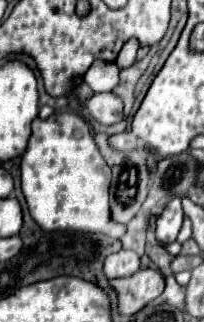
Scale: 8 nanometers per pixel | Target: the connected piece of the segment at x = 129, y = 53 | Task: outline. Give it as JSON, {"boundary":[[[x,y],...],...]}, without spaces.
{"boundary":[[[131,38],[131,40],[127,40],[125,42],[125,46],[121,48],[121,52],[119,52],[119,56],[117,56],[117,66],[119,68],[125,68],[125,66],[131,66],[133,64],[133,60],[135,60],[135,54],[137,54],[137,48],[139,48],[139,42],[137,42],[137,38]]]}

